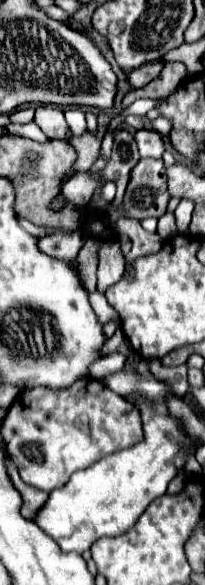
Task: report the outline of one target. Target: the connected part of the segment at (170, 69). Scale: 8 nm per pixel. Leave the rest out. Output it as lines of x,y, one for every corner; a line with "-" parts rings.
165,63
165,69
161,71
159,79
157,81
151,81
147,87
143,89
135,89
135,91
129,91
123,99
125,107
131,105
135,99
141,99
141,97
165,97
169,93
173,93
183,81
185,81
185,75
187,75
187,67
183,63

